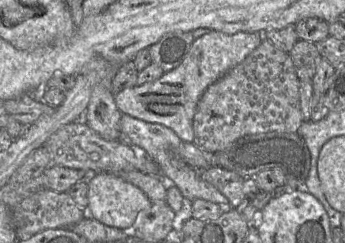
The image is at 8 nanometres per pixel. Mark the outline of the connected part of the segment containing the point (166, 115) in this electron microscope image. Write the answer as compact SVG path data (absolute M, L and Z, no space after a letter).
M211 31L195 39L179 66L165 72L156 81L125 88L115 94L118 109L122 114L172 129L183 142L193 142L193 118L204 91L254 51L262 42L263 32L225 34Z

